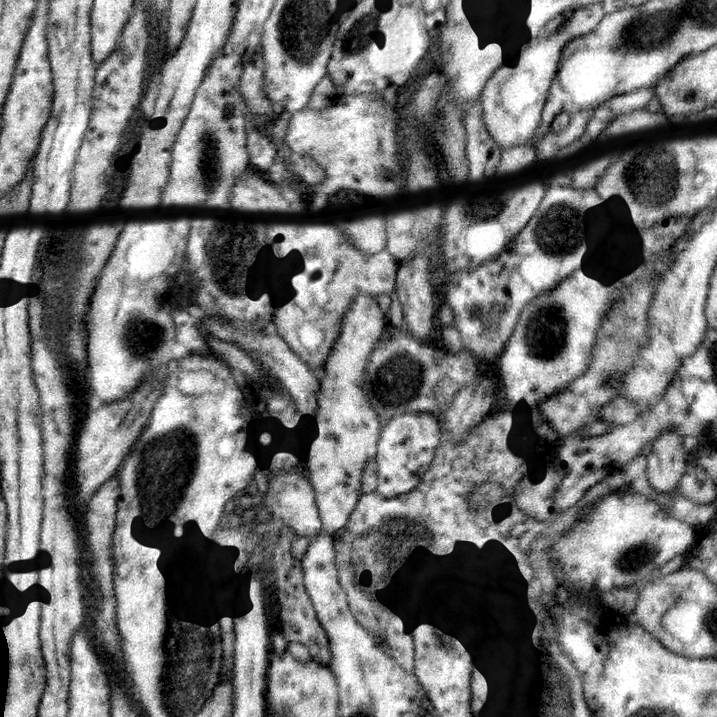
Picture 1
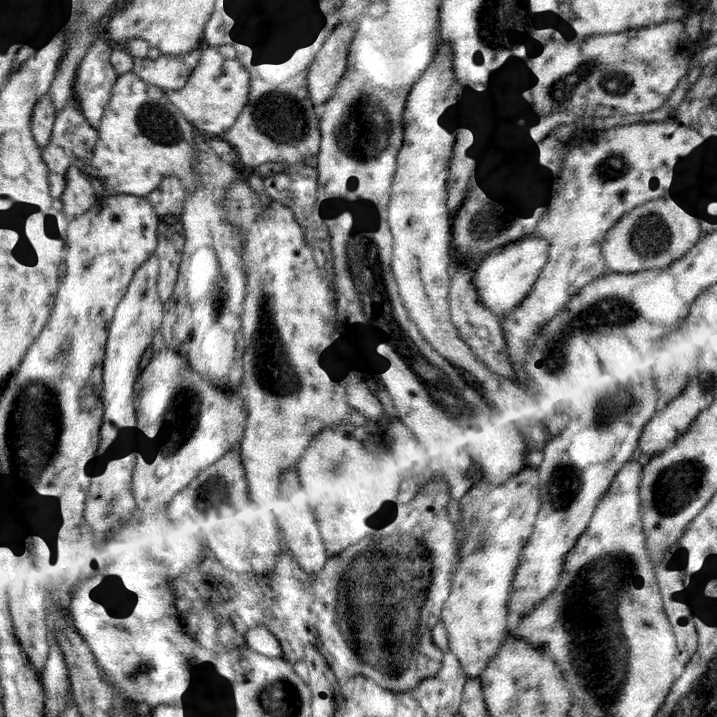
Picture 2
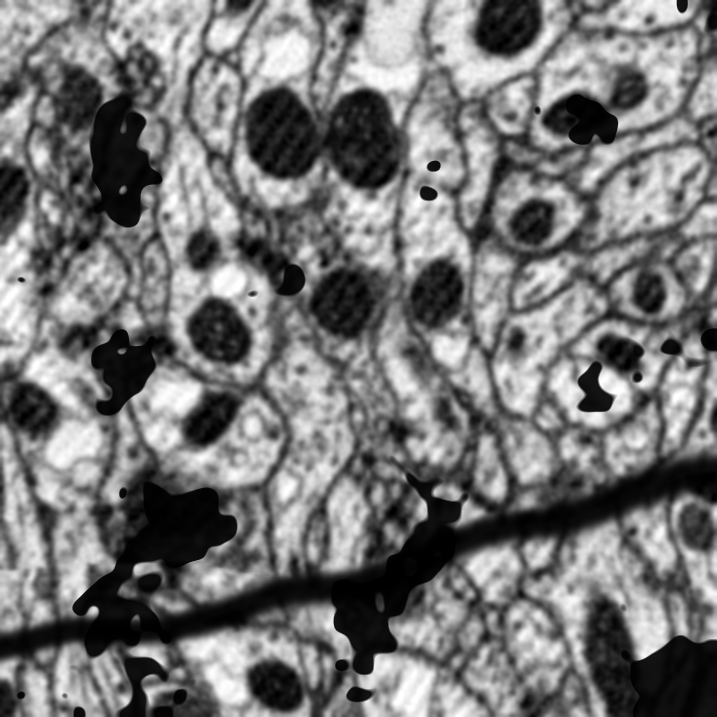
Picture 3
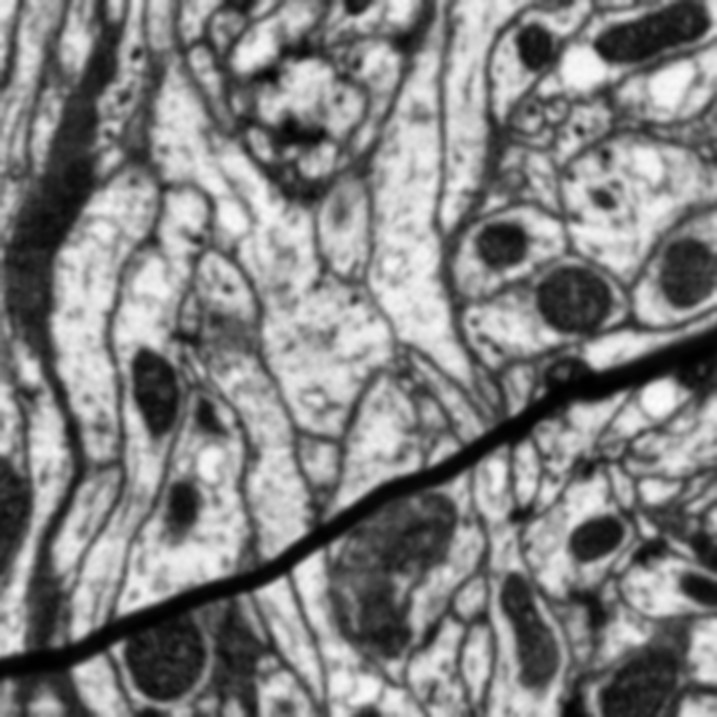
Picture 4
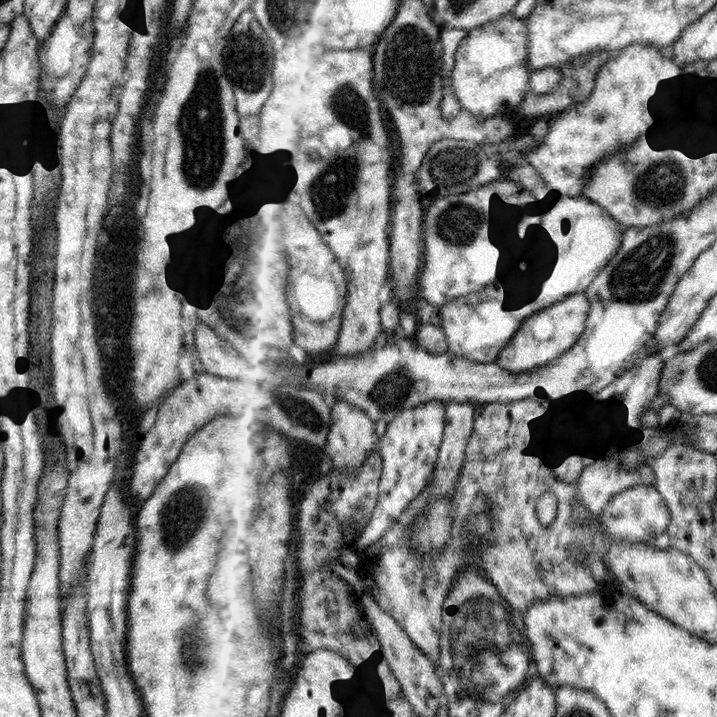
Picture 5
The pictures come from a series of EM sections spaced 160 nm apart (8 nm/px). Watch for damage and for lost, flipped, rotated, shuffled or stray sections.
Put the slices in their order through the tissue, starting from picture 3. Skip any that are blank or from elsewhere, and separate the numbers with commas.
3, 2, 4, 1, 5

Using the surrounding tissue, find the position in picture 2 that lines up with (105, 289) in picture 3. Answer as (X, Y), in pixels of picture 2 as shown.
(122, 257)

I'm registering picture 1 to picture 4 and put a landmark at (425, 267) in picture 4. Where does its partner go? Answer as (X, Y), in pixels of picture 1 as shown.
(435, 220)

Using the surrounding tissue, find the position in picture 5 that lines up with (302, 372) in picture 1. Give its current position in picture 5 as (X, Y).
(306, 386)

